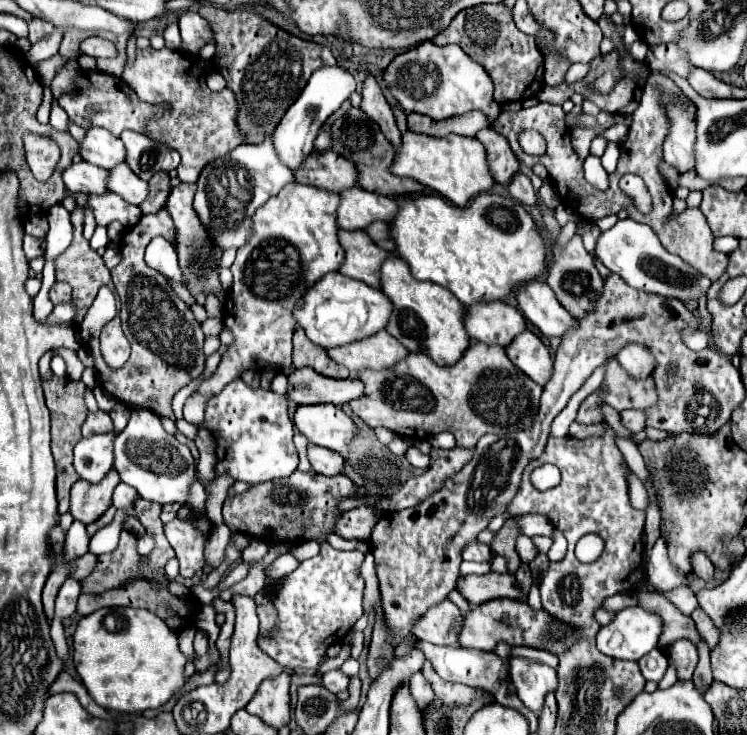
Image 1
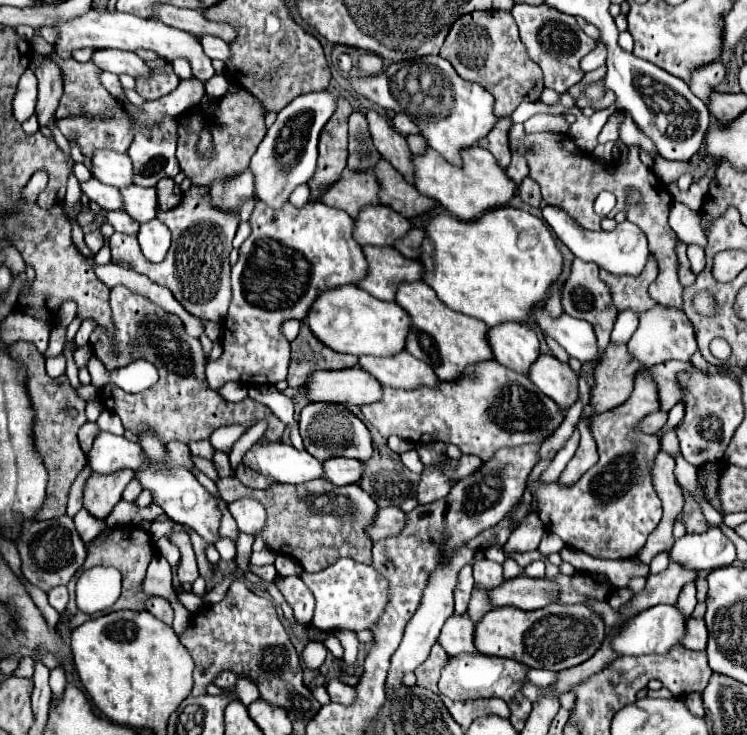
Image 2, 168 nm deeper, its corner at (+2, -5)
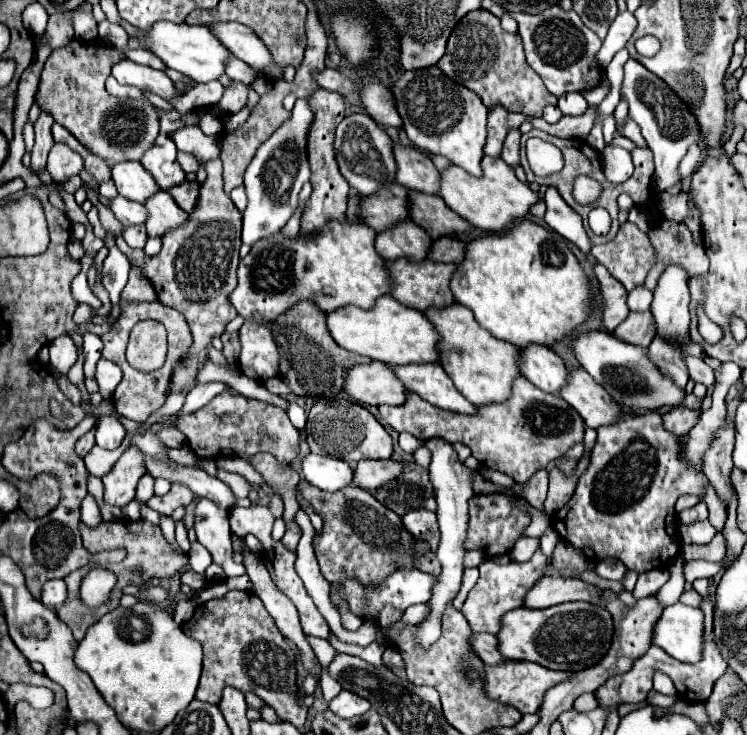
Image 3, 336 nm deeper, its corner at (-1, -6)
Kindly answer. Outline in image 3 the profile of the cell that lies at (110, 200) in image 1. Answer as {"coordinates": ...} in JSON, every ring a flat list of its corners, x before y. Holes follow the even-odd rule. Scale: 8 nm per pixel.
{"coordinates":[[127,226,123,228,123,234,125,242,131,246,131,248,143,248,145,246,145,240,147,240,147,232,145,232,145,226,143,230,139,226]]}

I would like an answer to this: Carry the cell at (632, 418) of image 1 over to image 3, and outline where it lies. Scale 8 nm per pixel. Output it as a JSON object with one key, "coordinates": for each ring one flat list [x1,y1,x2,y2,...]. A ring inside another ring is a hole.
{"coordinates":[[671,408,669,412,663,414,663,428,675,436,681,436,685,432,689,432,699,420,699,412,697,410,689,410,689,408]]}

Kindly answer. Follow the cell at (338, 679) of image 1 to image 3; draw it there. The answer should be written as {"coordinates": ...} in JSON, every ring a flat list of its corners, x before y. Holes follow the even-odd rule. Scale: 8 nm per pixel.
{"coordinates":[[341,690,341,692,329,702,329,710,335,712,337,716,341,716,341,718,359,716,359,714,367,712,369,708,371,708,371,704,369,704,365,698,353,694,353,692,349,692,349,690]]}

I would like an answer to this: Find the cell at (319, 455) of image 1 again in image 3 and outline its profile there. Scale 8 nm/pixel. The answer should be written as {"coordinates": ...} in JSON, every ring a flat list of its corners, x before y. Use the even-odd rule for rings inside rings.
{"coordinates":[[389,458,389,460,359,460,353,468,353,484,365,490,379,488,393,480,401,472,401,462]]}

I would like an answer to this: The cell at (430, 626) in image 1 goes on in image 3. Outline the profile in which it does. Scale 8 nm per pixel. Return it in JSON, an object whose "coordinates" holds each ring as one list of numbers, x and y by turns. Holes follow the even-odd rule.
{"coordinates":[[471,634,469,644,483,664,503,662,503,656,497,652,497,638,493,634]]}

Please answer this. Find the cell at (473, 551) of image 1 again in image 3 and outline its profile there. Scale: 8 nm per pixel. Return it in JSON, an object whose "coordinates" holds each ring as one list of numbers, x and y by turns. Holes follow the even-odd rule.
{"coordinates":[[537,550,529,562,509,562,507,566,499,566,493,560,485,560,479,566,481,576,479,576,475,588,469,592,469,596,463,604,463,610,461,610,465,614,471,630,495,634,499,630,501,616,513,608,523,606,523,598,525,598,527,590,535,584,535,580,539,580,543,576,543,568,545,568,545,556,541,554,541,550]]}

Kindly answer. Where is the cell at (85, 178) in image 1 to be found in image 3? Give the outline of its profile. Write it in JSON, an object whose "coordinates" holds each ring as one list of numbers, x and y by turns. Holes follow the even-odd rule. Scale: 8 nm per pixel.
{"coordinates":[[121,194,109,200,109,208,115,214,115,218,123,226,133,226,133,224,143,224,145,222,145,206,133,200,125,200]]}

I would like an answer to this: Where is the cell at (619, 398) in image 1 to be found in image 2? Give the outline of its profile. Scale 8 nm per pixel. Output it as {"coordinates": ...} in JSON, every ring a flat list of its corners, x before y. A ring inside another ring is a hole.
{"coordinates":[[668,361,668,363,656,365,652,369,654,377,658,379,656,383,658,383,658,395,660,395,662,411,670,411,682,399,684,387,678,381,678,373,684,373,688,369,692,369,690,361]]}

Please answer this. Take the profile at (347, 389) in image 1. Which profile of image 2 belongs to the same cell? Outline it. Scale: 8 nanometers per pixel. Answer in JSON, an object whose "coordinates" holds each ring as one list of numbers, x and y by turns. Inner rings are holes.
{"coordinates":[[354,365,346,371,316,371,308,383,310,401,368,405,382,399,382,385,362,367]]}

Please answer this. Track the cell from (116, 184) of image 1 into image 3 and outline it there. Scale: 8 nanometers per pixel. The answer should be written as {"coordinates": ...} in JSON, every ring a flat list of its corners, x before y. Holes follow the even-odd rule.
{"coordinates":[[163,190,147,198,145,208,147,208,145,226,149,236,163,236,169,228,177,228,187,220,187,214]]}

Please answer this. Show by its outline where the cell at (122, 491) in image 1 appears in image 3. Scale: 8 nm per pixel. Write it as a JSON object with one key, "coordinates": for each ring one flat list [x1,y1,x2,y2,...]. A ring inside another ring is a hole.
{"coordinates":[[145,474,145,476,139,480,135,500,139,500,139,502,147,502,151,496,153,496,153,478,151,478,149,474]]}

